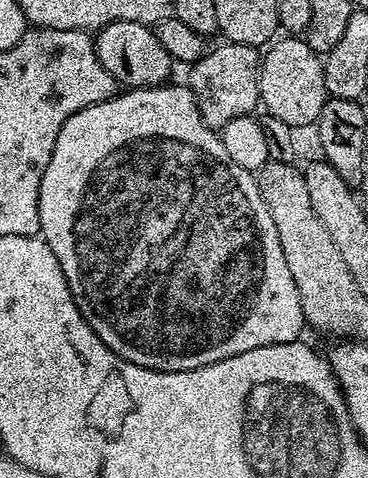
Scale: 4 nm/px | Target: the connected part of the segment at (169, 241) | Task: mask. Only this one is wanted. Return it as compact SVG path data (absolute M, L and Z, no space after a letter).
M173 84L121 91L110 101L71 115L71 119L63 123L59 139L55 139L55 151L51 163L47 163L47 171L43 171L43 183L39 187L40 236L51 247L55 259L59 259L59 267L63 267L67 287L83 319L87 319L95 335L99 335L115 355L139 367L157 369L160 373L198 369L231 355L243 355L243 351L255 351L255 347L291 343L298 340L302 336L301 329L306 328L299 291L295 279L291 279L287 259L283 259L283 247L279 247L279 231L275 231L275 223L271 223L271 211L267 211L267 203L263 203L259 195L256 176L234 163L220 136L203 123L195 95L188 84Z

